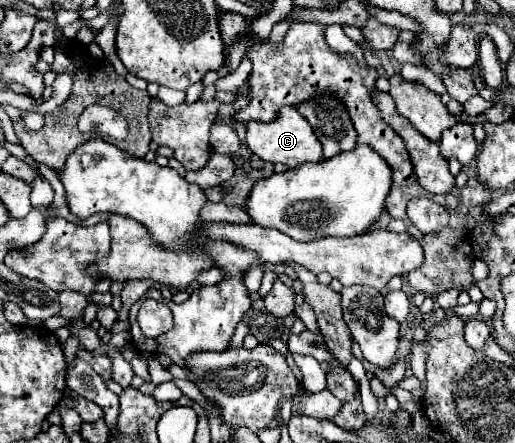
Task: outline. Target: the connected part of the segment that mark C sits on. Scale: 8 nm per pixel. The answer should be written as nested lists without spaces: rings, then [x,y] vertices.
[[[285,106],[277,112],[277,120],[265,122],[249,122],[247,124],[247,146],[249,150],[267,162],[281,162],[287,168],[297,168],[303,162],[321,162],[323,148],[317,136],[313,136],[313,128],[309,128],[307,120],[295,110],[295,106]]]

